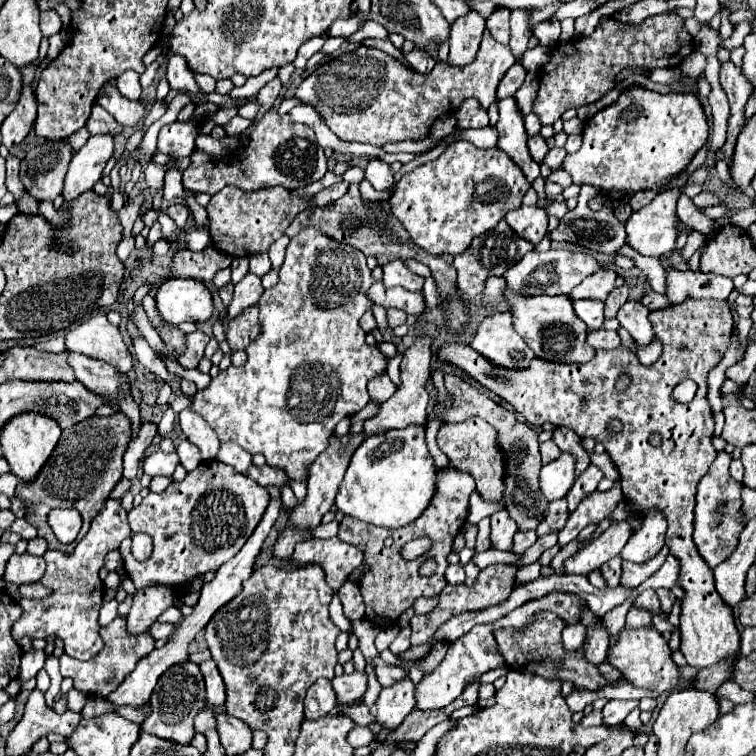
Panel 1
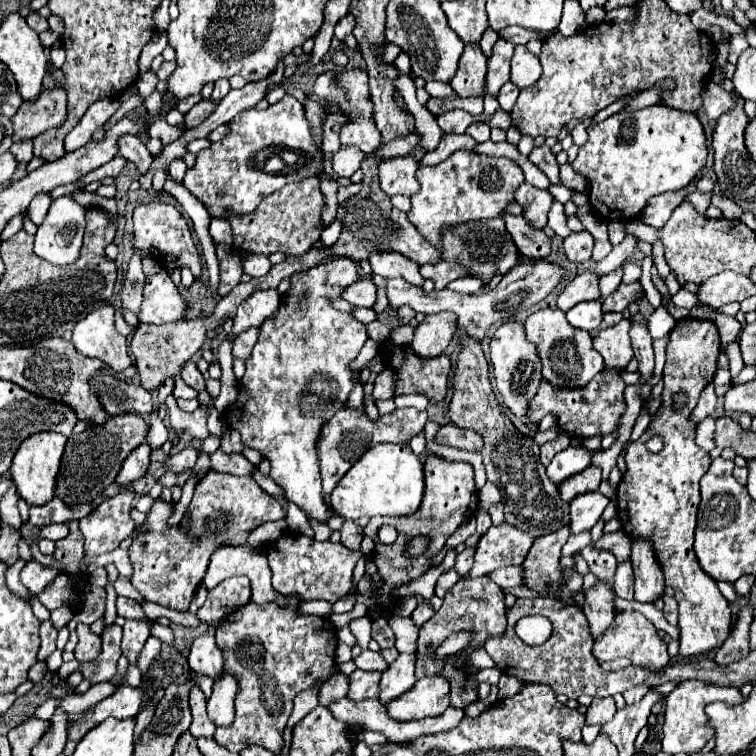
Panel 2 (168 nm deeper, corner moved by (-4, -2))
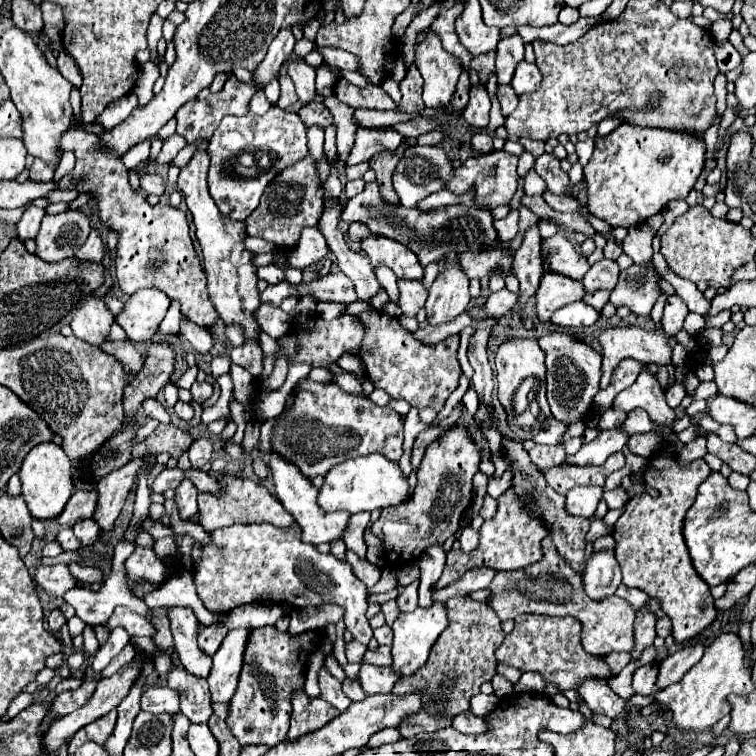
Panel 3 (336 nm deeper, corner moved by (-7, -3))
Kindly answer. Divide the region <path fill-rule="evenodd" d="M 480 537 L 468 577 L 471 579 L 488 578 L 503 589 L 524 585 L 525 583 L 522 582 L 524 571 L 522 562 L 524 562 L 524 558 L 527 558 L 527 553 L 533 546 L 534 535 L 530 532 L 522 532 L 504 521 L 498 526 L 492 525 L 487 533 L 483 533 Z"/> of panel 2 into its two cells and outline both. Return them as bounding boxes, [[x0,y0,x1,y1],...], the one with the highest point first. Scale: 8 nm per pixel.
[[468,521,535,579],[487,565,524,588]]

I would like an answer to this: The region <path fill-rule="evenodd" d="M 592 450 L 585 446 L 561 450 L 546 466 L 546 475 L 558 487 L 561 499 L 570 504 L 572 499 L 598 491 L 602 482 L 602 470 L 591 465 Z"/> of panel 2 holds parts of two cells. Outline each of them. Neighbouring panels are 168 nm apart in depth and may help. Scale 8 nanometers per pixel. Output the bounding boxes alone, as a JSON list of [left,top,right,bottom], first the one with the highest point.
[[546,446,592,487],[558,465,601,504]]

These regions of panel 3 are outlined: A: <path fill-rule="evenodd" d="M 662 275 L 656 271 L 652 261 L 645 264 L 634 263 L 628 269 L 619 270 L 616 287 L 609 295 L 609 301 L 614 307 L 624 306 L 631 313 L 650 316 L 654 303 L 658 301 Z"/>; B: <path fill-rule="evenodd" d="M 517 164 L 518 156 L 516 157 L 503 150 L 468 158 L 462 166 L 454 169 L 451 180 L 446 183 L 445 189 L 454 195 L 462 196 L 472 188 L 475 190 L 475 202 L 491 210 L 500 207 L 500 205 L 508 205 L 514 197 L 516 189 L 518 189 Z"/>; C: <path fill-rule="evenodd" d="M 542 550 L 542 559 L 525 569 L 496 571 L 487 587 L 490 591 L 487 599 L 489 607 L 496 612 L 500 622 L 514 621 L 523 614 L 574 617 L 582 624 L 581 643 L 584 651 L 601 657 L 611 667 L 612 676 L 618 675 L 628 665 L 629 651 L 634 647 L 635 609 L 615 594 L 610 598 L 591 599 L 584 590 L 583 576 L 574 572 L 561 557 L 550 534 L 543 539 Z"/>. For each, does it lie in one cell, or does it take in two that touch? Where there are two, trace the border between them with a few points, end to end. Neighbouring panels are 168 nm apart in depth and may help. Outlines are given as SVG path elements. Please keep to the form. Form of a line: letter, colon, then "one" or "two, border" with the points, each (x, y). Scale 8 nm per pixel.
A: one
B: one
C: two, border (628, 652), (625, 650), (613, 651), (601, 657)

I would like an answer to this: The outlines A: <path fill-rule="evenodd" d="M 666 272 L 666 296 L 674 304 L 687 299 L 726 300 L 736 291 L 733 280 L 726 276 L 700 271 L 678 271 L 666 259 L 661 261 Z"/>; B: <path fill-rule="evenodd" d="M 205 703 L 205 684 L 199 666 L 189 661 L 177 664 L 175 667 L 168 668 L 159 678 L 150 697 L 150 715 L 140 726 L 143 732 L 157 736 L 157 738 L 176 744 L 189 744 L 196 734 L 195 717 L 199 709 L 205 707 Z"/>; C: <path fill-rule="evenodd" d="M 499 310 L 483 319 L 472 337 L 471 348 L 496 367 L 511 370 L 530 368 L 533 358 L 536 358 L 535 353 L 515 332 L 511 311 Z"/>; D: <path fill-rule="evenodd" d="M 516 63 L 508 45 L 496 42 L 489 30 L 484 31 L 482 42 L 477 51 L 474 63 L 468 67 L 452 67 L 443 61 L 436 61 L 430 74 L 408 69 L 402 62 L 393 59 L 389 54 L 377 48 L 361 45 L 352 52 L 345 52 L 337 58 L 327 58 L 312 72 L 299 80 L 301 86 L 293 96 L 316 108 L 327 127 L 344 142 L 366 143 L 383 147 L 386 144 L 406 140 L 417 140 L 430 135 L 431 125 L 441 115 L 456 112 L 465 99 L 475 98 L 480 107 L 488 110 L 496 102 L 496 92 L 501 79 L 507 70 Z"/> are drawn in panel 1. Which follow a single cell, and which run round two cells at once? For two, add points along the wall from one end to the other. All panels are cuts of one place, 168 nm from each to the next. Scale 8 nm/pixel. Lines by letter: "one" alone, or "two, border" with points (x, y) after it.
A: one
B: one
C: one
D: one

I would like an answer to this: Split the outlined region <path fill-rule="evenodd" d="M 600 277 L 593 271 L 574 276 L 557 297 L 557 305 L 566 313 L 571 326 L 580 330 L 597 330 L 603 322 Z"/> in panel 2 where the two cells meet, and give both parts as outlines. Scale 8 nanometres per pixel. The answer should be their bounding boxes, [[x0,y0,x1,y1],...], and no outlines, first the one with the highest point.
[[556,271,602,313],[566,300,603,330]]

